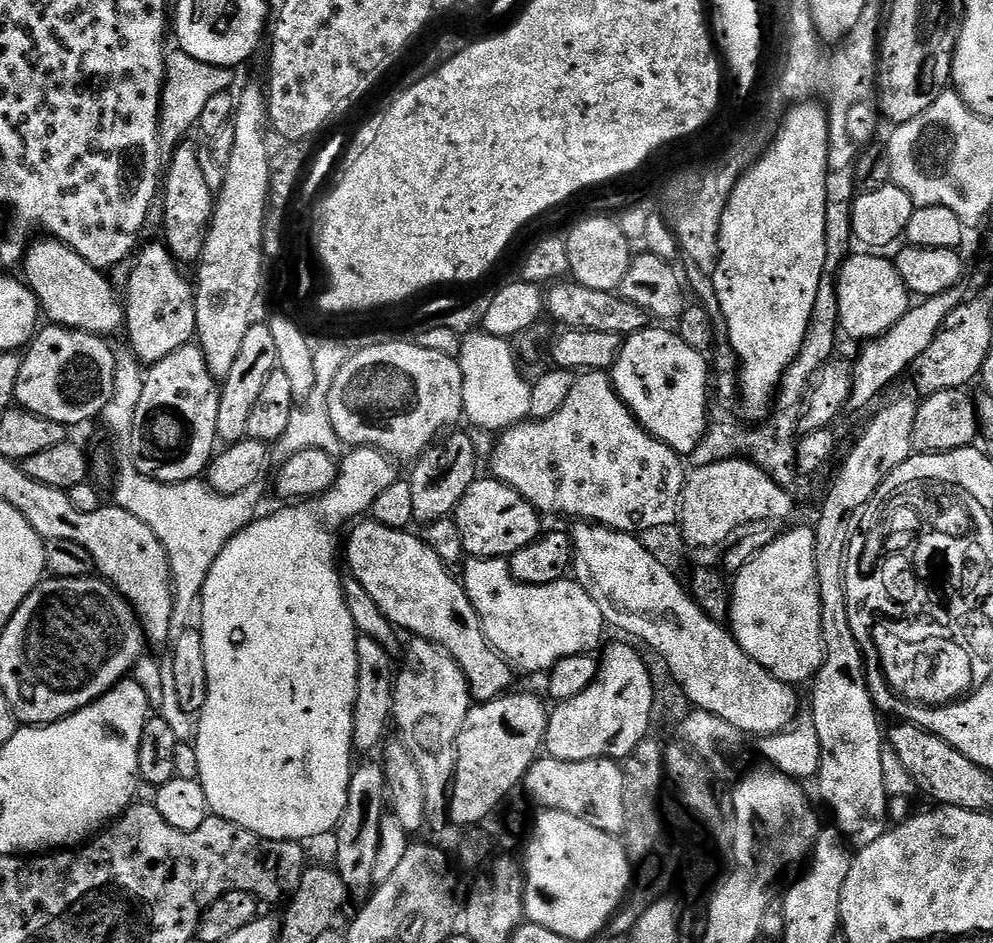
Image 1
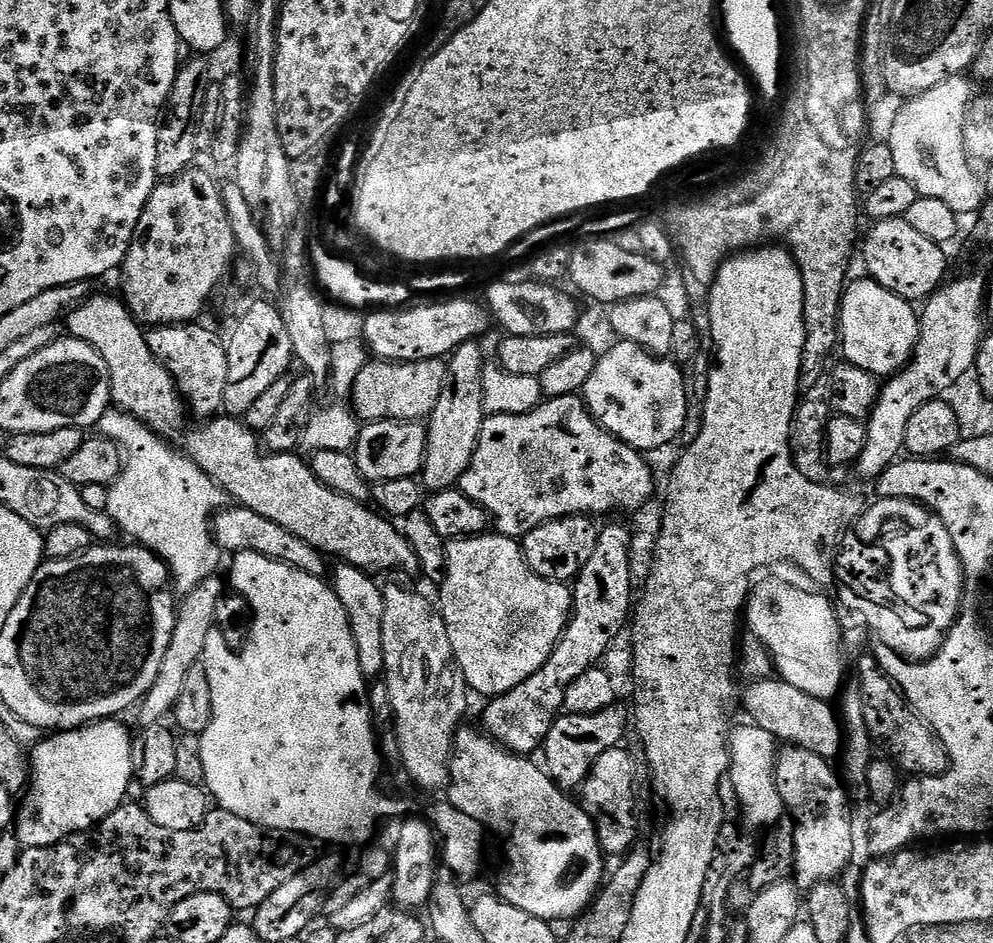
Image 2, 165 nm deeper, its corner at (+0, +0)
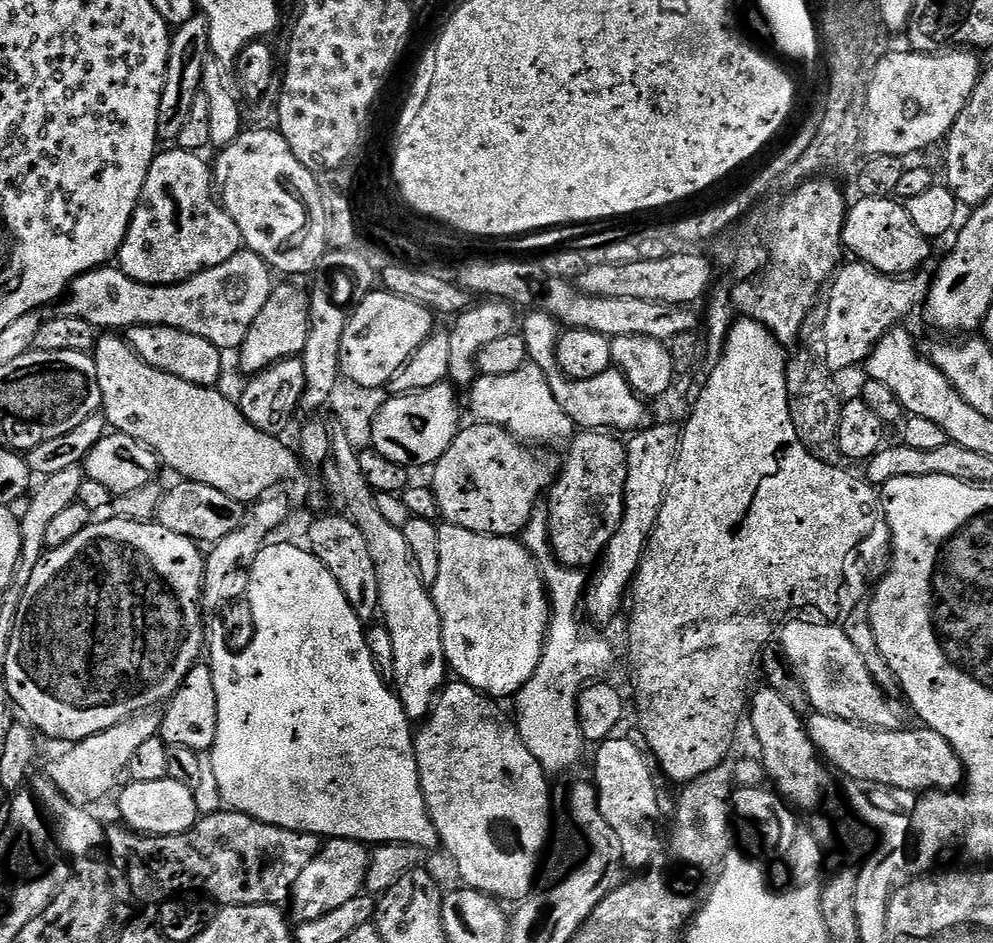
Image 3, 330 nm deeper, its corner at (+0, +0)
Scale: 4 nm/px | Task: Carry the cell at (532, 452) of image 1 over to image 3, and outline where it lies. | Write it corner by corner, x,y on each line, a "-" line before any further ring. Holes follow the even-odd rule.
472,422
469,428
468,425
461,427
454,442
450,442
446,454
442,454
442,458
431,469
430,487
436,499
439,515
444,516
443,519
447,523
487,536
519,537
537,511
536,503
539,500
541,503
558,472
557,465
552,465
551,458
543,456
540,452
543,451
527,443
518,442
515,436
496,424

